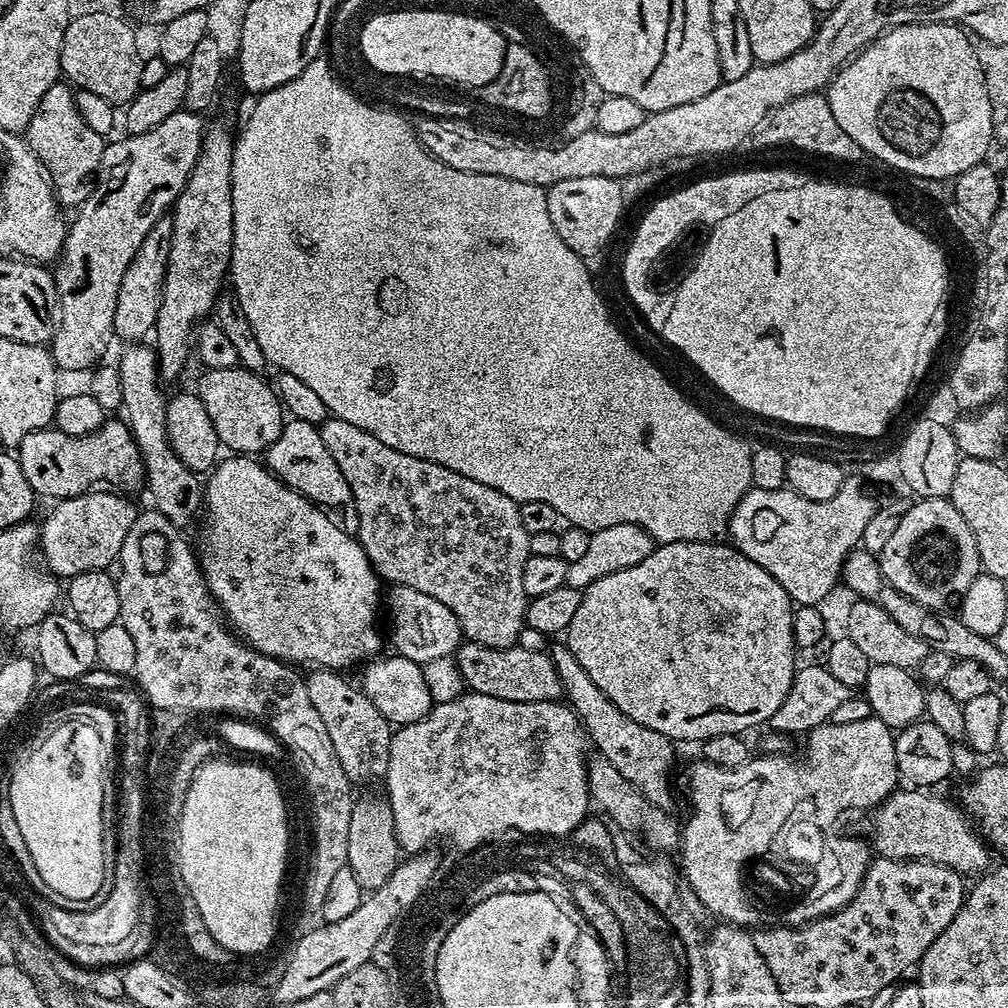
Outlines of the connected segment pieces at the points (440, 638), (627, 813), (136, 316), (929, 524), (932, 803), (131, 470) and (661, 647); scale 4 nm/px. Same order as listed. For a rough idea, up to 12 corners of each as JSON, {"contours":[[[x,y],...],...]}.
{"contours":[[[397,584],[386,596],[395,655],[421,666],[462,643],[454,610]],[[605,756],[586,762],[589,799],[647,851],[679,849],[679,823]],[[172,221],[154,222],[122,274],[114,333],[156,326]],[[951,499],[909,503],[879,552],[894,590],[934,612],[980,575]],[[924,790],[871,809],[885,860],[983,873],[989,849],[957,805]],[[129,425],[85,436],[55,426],[22,438],[18,459],[40,498],[145,483]],[[728,542],[580,593],[582,670],[673,742],[767,725],[791,598]]]}

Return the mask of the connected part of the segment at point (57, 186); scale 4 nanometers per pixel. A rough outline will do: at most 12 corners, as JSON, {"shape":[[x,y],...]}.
{"shape":[[76,92],[42,94],[26,139],[57,201],[83,204],[106,140]]}

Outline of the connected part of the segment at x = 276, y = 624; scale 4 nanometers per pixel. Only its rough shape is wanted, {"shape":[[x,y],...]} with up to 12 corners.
{"shape":[[248,454],[206,476],[198,561],[289,666],[381,651],[359,539]]}

